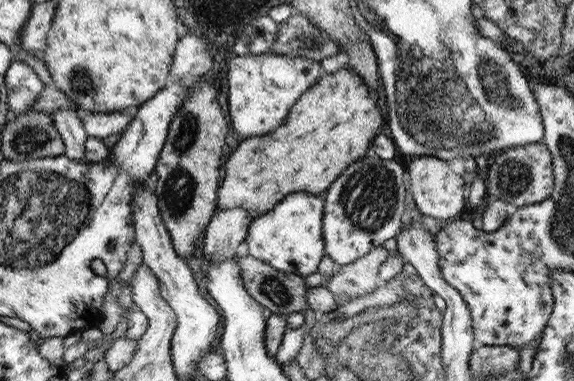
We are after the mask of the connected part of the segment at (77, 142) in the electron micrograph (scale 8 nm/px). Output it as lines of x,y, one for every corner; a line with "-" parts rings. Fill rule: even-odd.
59,108
49,114
54,117
55,125
62,133
62,139
65,141
66,155
72,160
89,164
85,157
85,142
87,141
87,133
83,129
83,123
79,116
80,112
73,108

